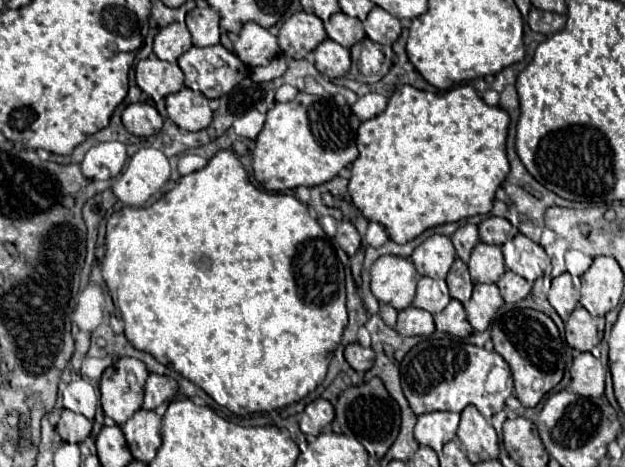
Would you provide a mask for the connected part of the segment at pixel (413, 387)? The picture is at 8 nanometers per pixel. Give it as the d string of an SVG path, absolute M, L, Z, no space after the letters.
M435 331L405 355L401 363L401 385L415 415L431 411L461 413L467 405L475 405L485 419L491 419L505 407L505 399L513 393L513 375L497 351Z

